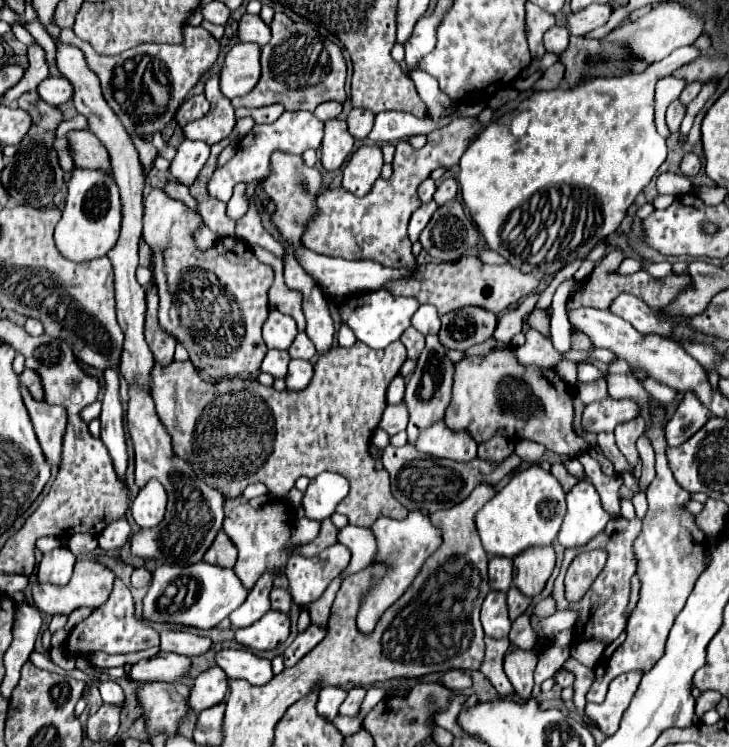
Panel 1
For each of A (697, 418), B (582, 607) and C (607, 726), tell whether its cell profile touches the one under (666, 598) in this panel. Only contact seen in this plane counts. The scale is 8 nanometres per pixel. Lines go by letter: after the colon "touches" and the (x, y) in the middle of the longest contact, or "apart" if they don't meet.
A: touches (665, 436)
B: touches (632, 547)
C: touches (610, 683)

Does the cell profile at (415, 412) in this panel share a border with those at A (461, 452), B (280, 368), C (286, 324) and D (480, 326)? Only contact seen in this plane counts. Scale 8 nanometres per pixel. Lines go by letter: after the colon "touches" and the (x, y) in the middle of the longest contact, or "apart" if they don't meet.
A: touches (425, 430)
B: apart
C: apart
D: touches (440, 342)

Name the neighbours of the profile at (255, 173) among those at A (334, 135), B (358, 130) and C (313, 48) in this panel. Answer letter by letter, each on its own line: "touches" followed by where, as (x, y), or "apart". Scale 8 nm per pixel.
A: touches (322, 137)
B: apart
C: touches (300, 109)

